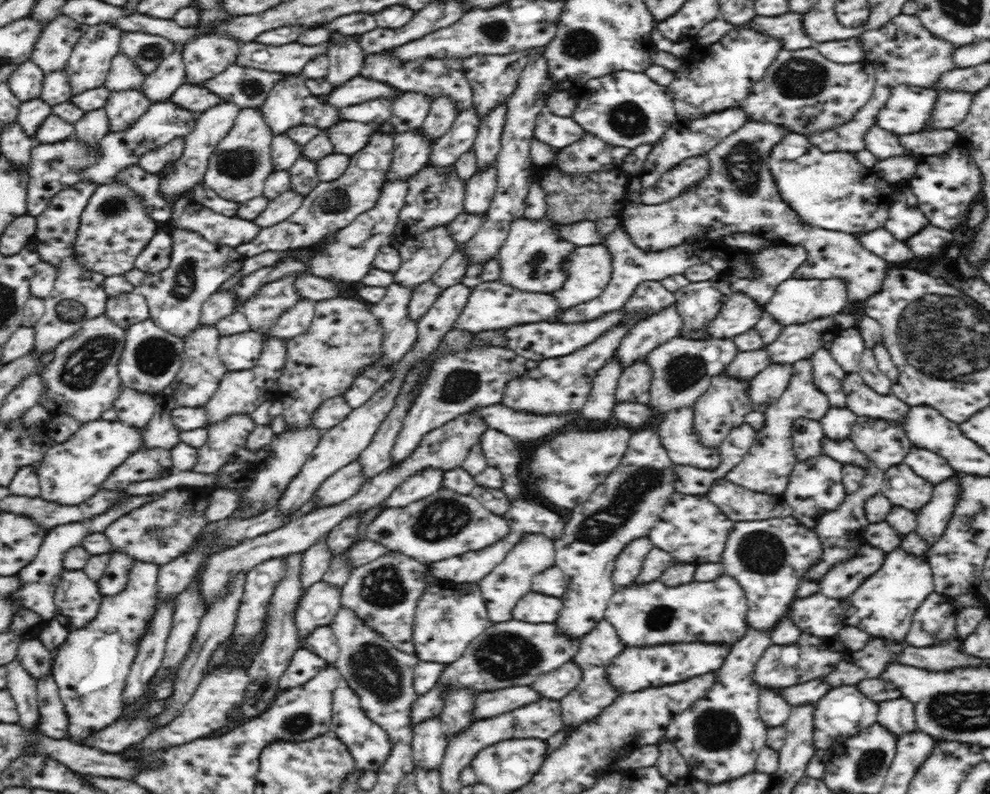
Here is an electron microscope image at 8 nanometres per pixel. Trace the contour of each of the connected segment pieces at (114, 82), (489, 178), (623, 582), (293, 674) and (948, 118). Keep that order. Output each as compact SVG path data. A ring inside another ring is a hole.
M118 53L111 60L111 67L103 86L111 92L139 90L145 76L146 74L142 74L142 71L133 60Z
M495 165L476 172L465 185L463 208L465 212L474 216L486 214L494 198L496 182L498 182L498 171Z
M641 536L631 540L622 552L618 553L615 569L611 575L616 588L628 587L635 582L636 576L640 574L644 558L654 547L647 536Z
M303 647L296 650L296 653L289 661L290 664L286 666L286 670L278 680L278 686L282 690L306 684L318 672L329 666L328 662L320 658L320 656L305 650Z
M938 90L937 94L938 100L932 110L932 122L928 124L926 131L954 129L968 116L974 94L953 90Z

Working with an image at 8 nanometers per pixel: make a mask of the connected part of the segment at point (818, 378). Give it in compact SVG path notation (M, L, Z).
M819 348L810 358L814 385L828 397L832 407L846 407L843 381L847 372L833 359L828 348Z

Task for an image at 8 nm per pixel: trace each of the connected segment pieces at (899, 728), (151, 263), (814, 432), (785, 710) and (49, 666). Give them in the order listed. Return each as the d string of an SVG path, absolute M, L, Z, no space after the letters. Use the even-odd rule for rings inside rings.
M904 698L898 700L884 700L880 704L880 712L877 715L877 721L886 726L886 729L896 734L896 738L900 734L912 732L916 730L916 720L914 720L914 704L906 702Z
M158 232L136 257L134 266L146 274L156 274L166 270L173 252L172 244L170 234Z
M799 418L793 422L793 449L799 461L823 454L822 439L825 437L819 421Z
M761 687L758 712L768 728L776 728L782 727L789 720L792 707L776 689Z
M30 638L20 644L17 658L18 663L38 680L42 675L52 673L55 654L36 638Z

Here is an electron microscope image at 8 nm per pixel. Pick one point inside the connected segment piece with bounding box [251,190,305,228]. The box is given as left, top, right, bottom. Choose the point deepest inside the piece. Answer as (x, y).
(283, 206)

